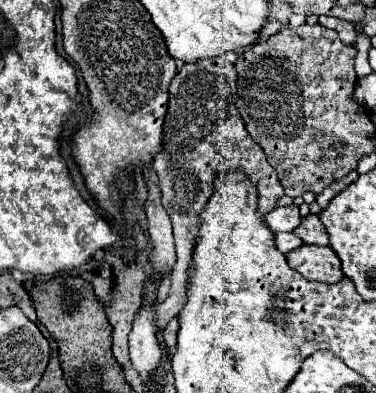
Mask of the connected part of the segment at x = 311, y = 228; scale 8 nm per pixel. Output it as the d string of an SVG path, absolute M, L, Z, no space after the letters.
M309 215L301 221L301 225L295 229L295 233L299 233L299 237L303 239L303 243L307 245L329 245L329 237L327 237L327 229L325 225L319 221L317 215Z

